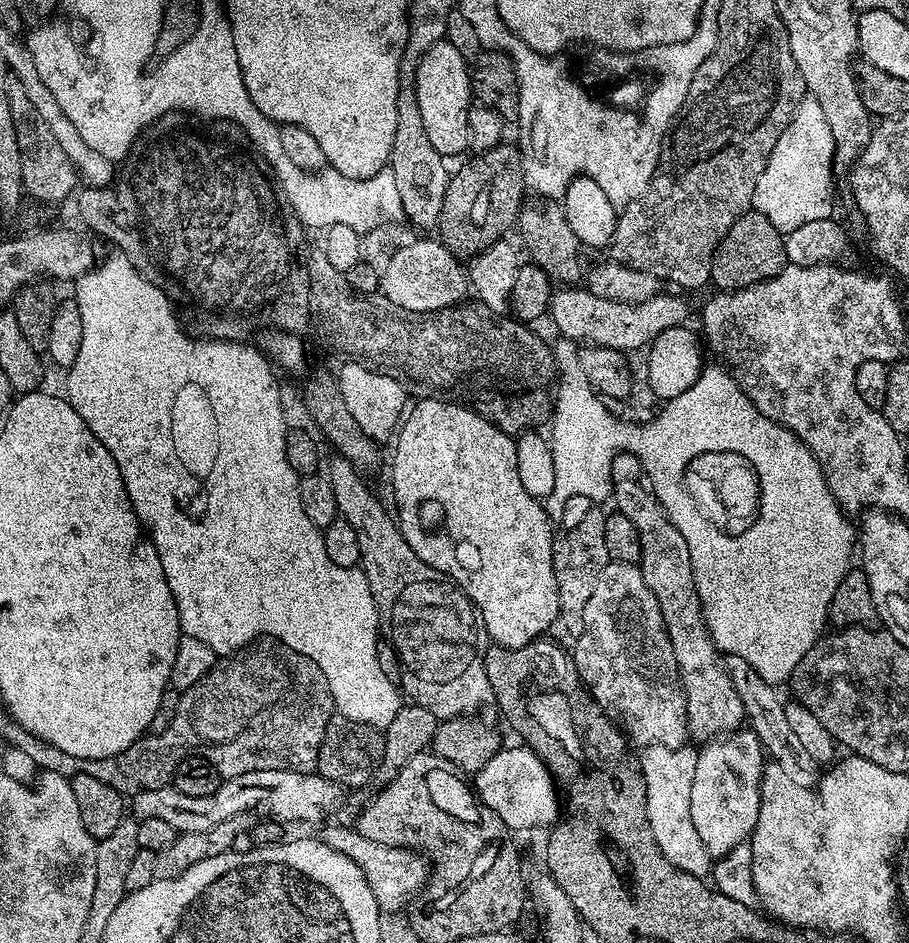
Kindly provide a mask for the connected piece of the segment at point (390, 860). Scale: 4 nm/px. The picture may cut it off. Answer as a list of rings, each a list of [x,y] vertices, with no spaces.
[[[335,822],[329,825],[329,828],[318,832],[318,838],[326,846],[330,846],[330,850],[338,854],[346,854],[346,858],[350,858],[360,867],[364,881],[370,886],[381,913],[396,912],[400,907],[401,911],[428,883],[430,864],[423,855],[411,848],[387,848],[382,846],[382,842],[370,842],[370,838],[362,838],[362,834],[357,832],[355,827]]]

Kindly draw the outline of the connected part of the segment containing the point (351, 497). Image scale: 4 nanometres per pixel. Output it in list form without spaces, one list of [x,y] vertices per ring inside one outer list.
[[[336,454],[331,457],[333,460],[329,462],[328,469],[326,469],[326,475],[328,481],[332,483],[332,489],[334,490],[334,498],[336,499],[337,513],[349,524],[354,530],[354,534],[358,534],[358,546],[360,547],[360,563],[359,567],[364,569],[366,574],[366,582],[370,582],[370,594],[374,598],[374,606],[376,607],[376,613],[380,619],[378,628],[382,633],[383,639],[391,642],[394,646],[394,650],[398,654],[400,664],[403,668],[403,691],[406,693],[407,699],[413,704],[417,704],[420,707],[424,707],[430,712],[430,714],[436,716],[440,722],[446,720],[454,720],[462,716],[466,716],[475,713],[475,708],[480,708],[484,703],[493,699],[492,687],[490,682],[486,678],[486,670],[484,669],[484,658],[482,655],[482,647],[476,641],[476,628],[478,632],[478,613],[475,608],[472,607],[471,600],[464,591],[461,590],[460,585],[455,580],[449,580],[446,574],[442,574],[438,570],[434,570],[426,562],[422,562],[422,558],[418,558],[418,554],[414,554],[414,550],[410,550],[410,546],[406,542],[406,538],[400,533],[399,523],[394,519],[393,513],[384,509],[384,504],[375,496],[374,493],[368,489],[368,484],[363,475],[357,472],[355,466],[353,466],[349,460],[344,459],[343,456]]]

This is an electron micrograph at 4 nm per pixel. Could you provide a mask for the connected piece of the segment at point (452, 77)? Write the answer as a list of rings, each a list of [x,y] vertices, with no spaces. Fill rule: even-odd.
[[[447,39],[438,41],[434,46],[430,46],[430,50],[426,50],[426,54],[422,54],[416,71],[416,93],[418,106],[422,110],[422,123],[426,126],[426,138],[430,138],[430,146],[434,146],[434,150],[438,150],[438,154],[445,158],[456,156],[459,152],[467,153],[469,146],[466,118],[469,108],[474,104],[469,61],[464,60],[462,54],[458,54],[458,50],[454,50],[454,46],[448,44]]]

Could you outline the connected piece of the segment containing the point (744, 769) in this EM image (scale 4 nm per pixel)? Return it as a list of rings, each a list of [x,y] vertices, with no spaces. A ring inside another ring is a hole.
[[[744,726],[707,741],[697,751],[694,782],[690,786],[690,818],[709,857],[722,857],[751,837],[758,822],[760,781],[766,772],[764,760],[766,753],[763,745]]]

